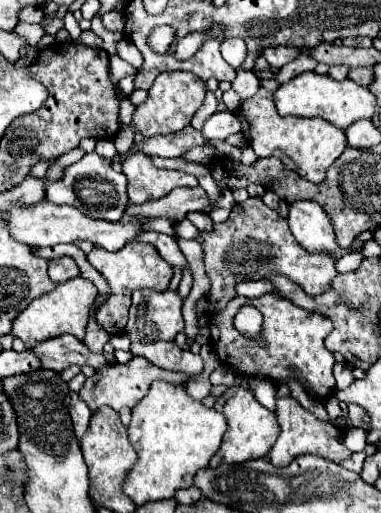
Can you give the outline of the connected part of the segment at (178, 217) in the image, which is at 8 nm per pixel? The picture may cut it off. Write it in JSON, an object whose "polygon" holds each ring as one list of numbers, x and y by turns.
{"polygon":[[201,187,175,189,157,201,147,201,143,205,129,205,125,213,141,217,163,217,173,223,179,223,191,211,209,211,209,203,211,199]]}

